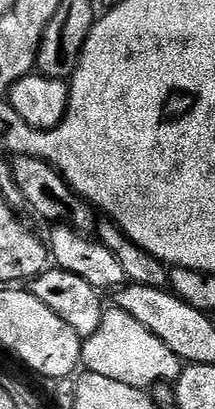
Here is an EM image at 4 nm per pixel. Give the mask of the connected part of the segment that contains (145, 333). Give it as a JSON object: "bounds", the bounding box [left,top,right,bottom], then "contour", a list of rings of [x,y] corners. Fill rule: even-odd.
{"bounds":[80,309,182,389],"contour":[[[119,309],[105,310],[97,332],[83,340],[80,361],[85,372],[110,377],[110,381],[122,381],[122,385],[141,389],[155,388],[160,385],[155,383],[163,379],[175,381],[182,370],[182,360],[170,353],[170,349],[166,349],[166,345],[158,341],[158,337],[154,337],[146,325],[138,325],[130,313]]]}

